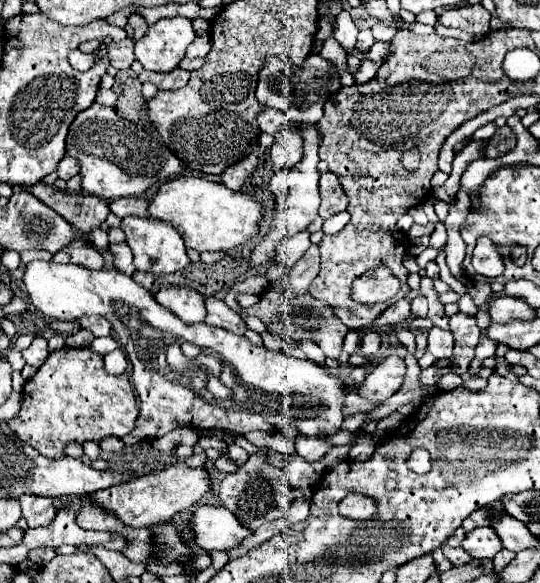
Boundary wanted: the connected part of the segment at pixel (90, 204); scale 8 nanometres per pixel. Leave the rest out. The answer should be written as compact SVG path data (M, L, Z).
M33 185L25 191L33 193L37 199L41 199L45 205L49 205L53 211L57 211L63 219L67 219L75 229L91 235L95 227L101 227L101 223L111 213L107 203L95 195L71 195L61 193L49 185Z

